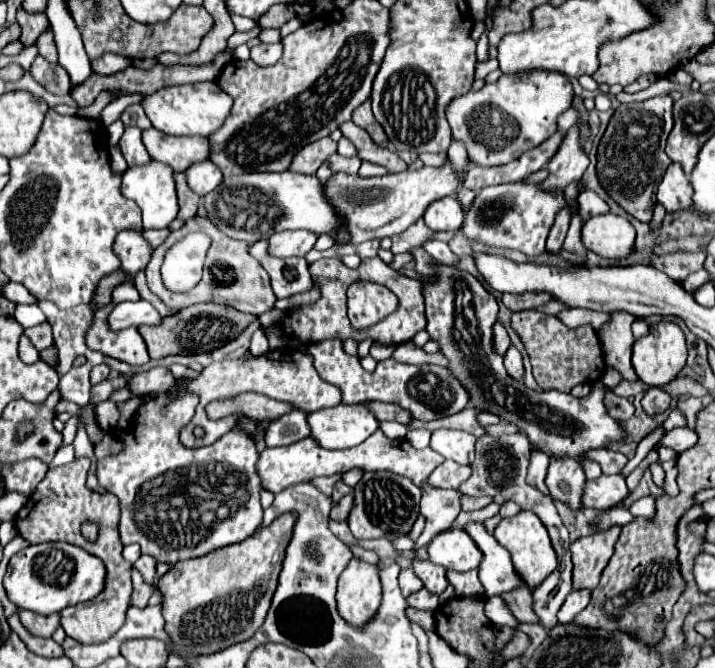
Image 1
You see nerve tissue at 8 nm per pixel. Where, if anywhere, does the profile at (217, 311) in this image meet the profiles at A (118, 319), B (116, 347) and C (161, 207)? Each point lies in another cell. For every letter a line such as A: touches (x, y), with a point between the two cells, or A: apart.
A: touches (150, 324)
B: touches (144, 341)
C: apart

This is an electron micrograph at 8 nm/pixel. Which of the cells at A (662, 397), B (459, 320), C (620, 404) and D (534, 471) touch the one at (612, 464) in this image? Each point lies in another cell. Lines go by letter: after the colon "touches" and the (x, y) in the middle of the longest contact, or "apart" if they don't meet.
A: apart
B: touches (591, 448)
C: apart
D: apart

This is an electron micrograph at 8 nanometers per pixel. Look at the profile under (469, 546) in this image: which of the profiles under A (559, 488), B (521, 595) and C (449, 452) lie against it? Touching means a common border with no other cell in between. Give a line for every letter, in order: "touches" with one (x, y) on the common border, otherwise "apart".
A: apart
B: apart
C: apart

